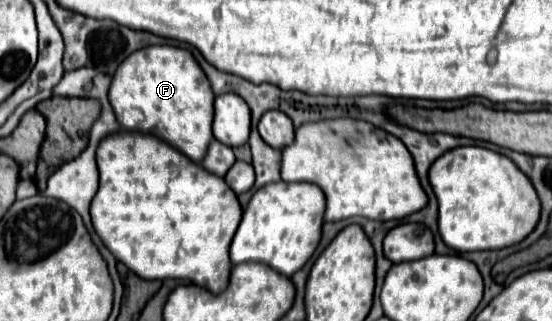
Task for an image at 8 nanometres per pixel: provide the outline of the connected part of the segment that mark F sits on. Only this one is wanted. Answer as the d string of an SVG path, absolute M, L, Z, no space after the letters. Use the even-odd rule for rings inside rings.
M147 46L133 52L117 68L109 102L125 130L153 134L193 162L201 162L213 140L213 90L189 50L177 46Z

